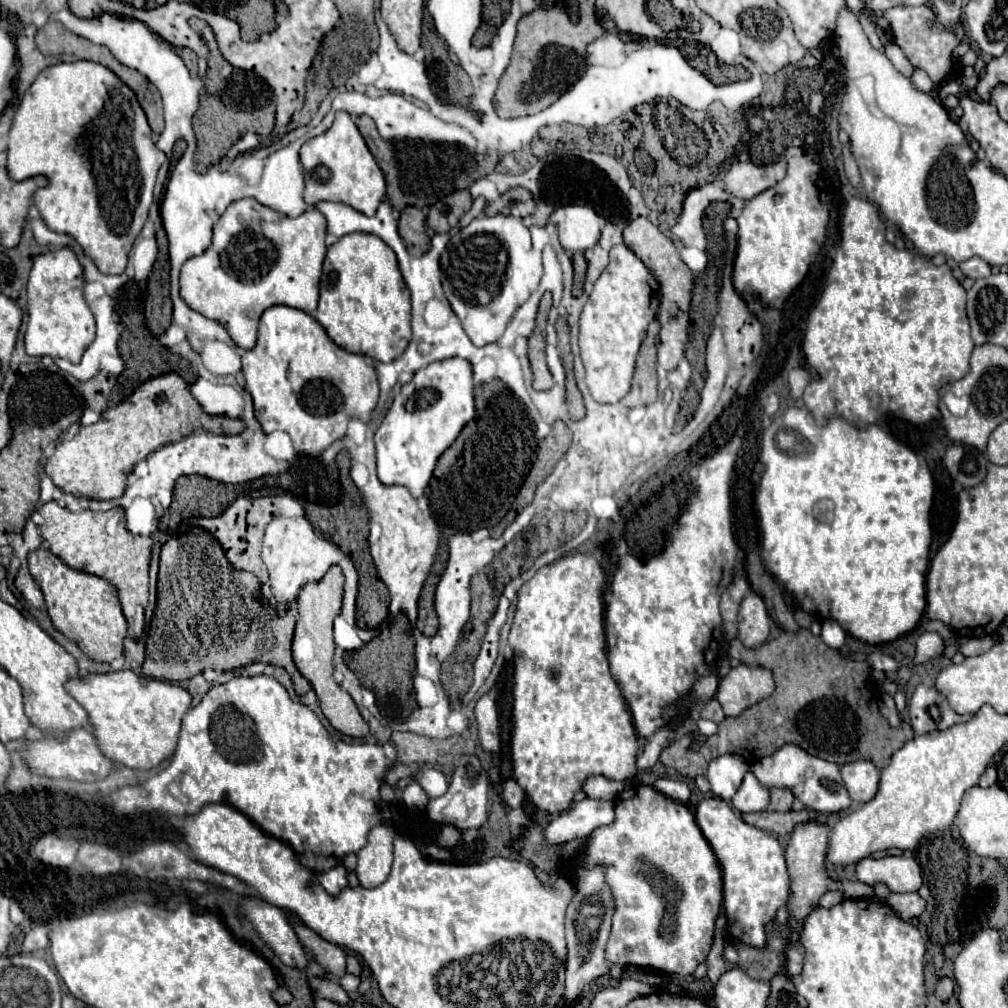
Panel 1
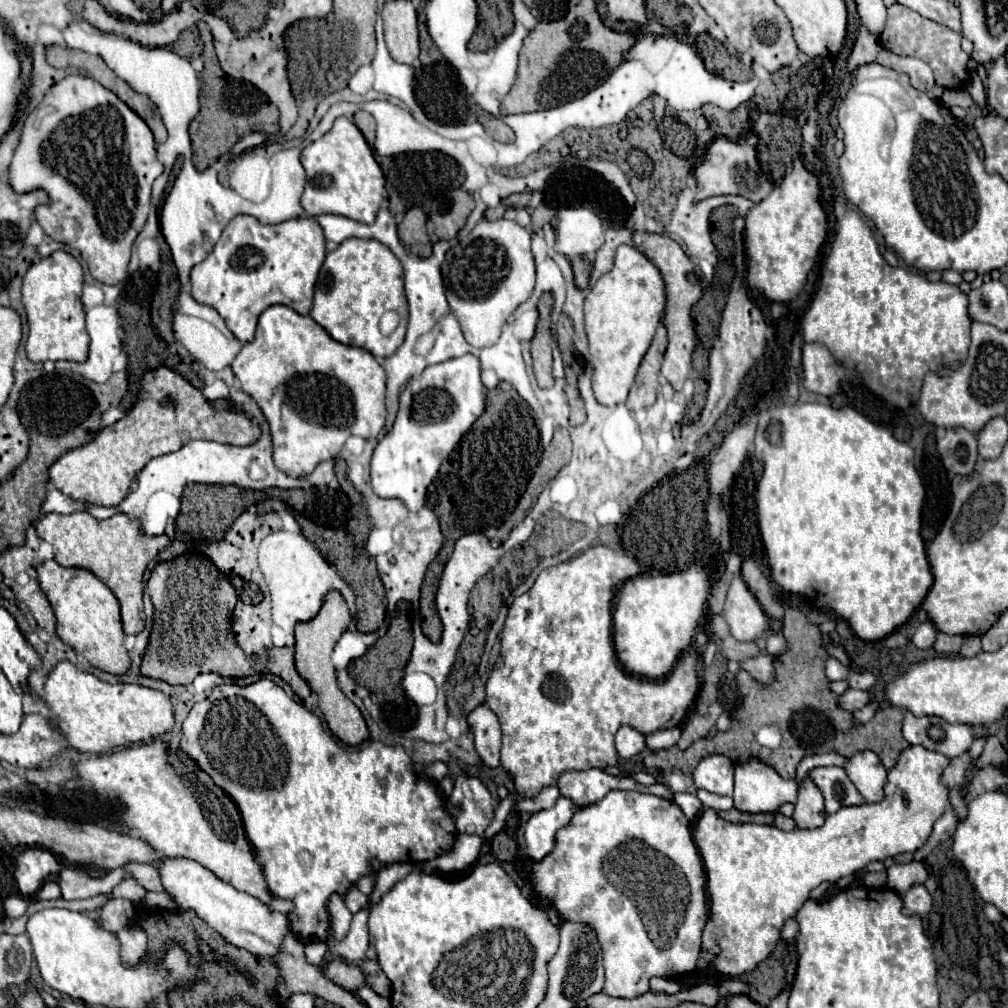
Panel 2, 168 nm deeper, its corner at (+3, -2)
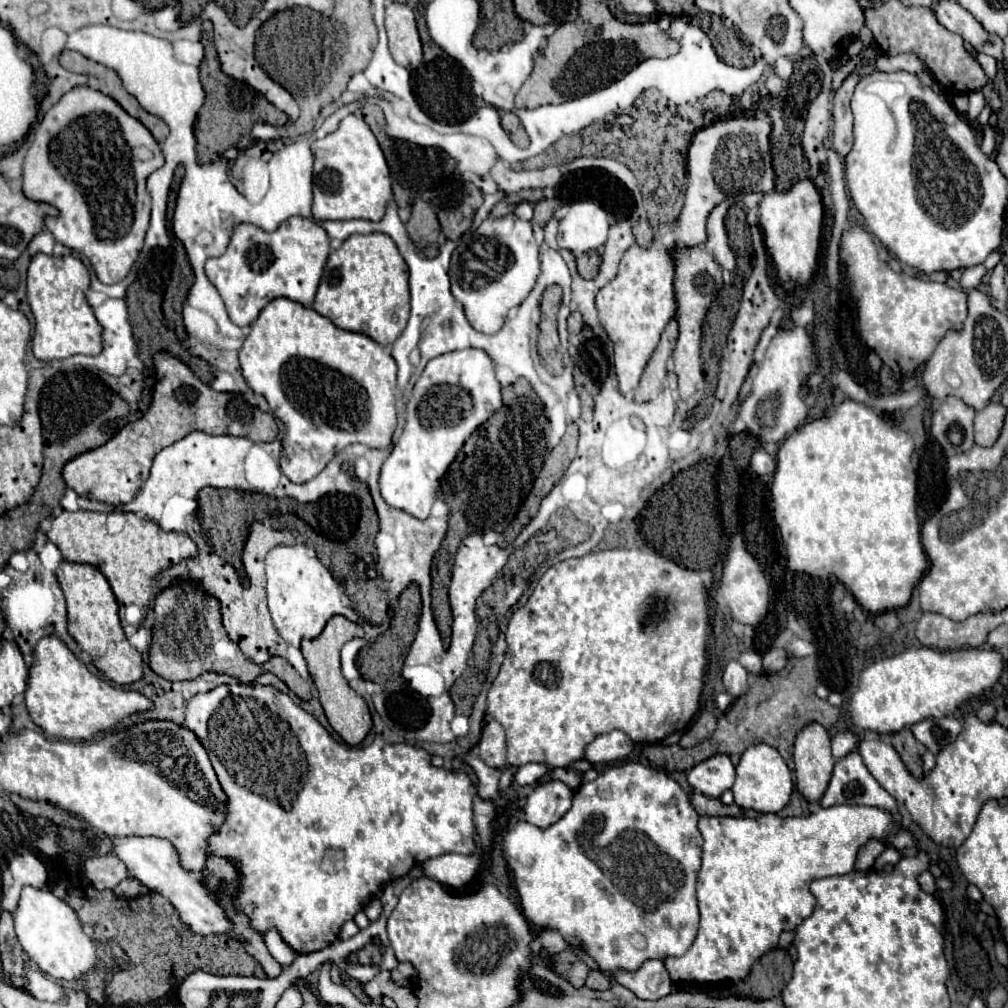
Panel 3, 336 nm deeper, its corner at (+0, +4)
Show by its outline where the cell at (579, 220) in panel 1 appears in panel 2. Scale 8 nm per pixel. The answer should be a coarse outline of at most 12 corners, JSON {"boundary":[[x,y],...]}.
{"boundary":[[561,208],[551,225],[556,252],[594,254],[602,219],[588,208]]}

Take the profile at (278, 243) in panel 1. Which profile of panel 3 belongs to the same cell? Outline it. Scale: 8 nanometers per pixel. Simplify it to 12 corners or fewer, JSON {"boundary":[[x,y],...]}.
{"boundary":[[243,222],[205,262],[231,322],[279,296],[311,308],[329,236]]}

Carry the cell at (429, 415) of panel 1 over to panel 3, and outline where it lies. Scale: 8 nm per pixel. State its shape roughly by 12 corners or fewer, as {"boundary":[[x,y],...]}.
{"boundary":[[477,348],[425,366],[381,466],[423,520],[467,436],[501,408]]}

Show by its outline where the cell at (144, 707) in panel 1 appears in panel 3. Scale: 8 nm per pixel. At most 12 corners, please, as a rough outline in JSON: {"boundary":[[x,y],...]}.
{"boundary":[[41,638],[25,704],[65,740],[93,740],[155,708]]}

